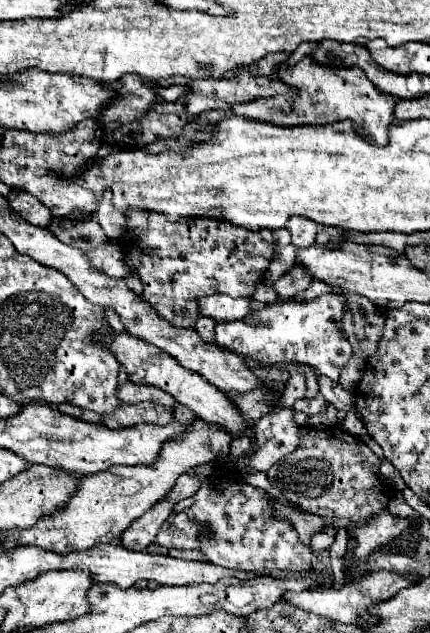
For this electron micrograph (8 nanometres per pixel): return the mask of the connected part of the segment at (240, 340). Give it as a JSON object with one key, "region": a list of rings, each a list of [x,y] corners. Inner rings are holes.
{"region":[[[326,294],[312,302],[276,300],[260,310],[253,310],[246,320],[218,322],[216,344],[244,358],[252,358],[262,366],[300,362],[316,368],[320,374],[338,380],[342,366],[350,360],[352,348],[348,338],[342,334],[346,298],[338,294]]]}

